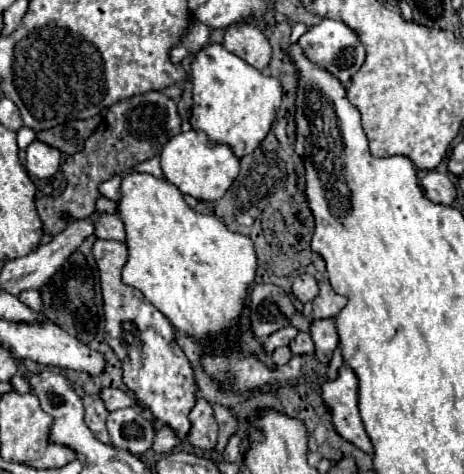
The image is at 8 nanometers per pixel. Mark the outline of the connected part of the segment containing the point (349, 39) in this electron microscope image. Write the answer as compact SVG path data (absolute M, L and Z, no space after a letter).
M322 20L320 24L308 28L306 34L300 36L298 46L302 48L304 56L316 64L318 68L330 72L334 78L338 78L342 84L350 82L352 74L356 74L356 70L362 66L364 62L364 48L360 46L356 34L352 34L352 30L338 20Z

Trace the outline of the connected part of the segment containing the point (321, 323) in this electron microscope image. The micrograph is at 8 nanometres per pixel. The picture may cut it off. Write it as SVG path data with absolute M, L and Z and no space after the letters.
M324 318L324 320L312 320L310 324L310 336L316 348L316 356L322 364L328 364L334 348L338 346L338 334L336 334L336 326L332 318Z

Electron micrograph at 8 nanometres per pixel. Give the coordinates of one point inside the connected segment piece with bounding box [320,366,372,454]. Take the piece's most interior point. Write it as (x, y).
(341, 395)

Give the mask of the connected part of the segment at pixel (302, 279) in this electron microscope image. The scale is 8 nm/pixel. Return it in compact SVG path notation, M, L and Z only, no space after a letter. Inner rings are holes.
M302 274L294 280L292 284L292 294L300 300L300 302L310 302L316 294L318 294L318 286L316 280L310 274Z

